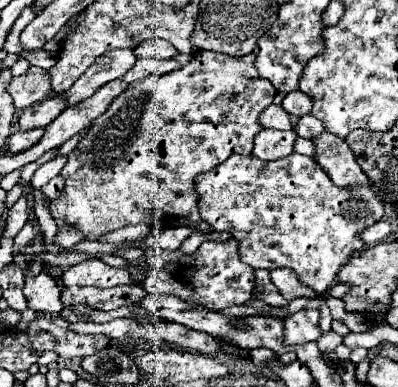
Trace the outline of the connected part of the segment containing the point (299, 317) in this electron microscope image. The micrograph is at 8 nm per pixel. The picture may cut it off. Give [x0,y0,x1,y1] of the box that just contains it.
[283,310,321,344]

